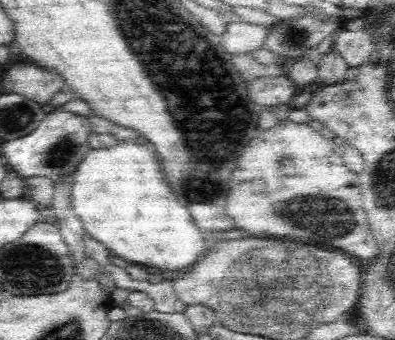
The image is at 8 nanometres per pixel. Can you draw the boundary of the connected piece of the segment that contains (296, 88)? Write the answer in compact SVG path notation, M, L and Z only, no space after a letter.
M286 75L279 77L261 77L246 83L251 101L262 107L289 106L293 95L303 91L303 86L295 85Z

